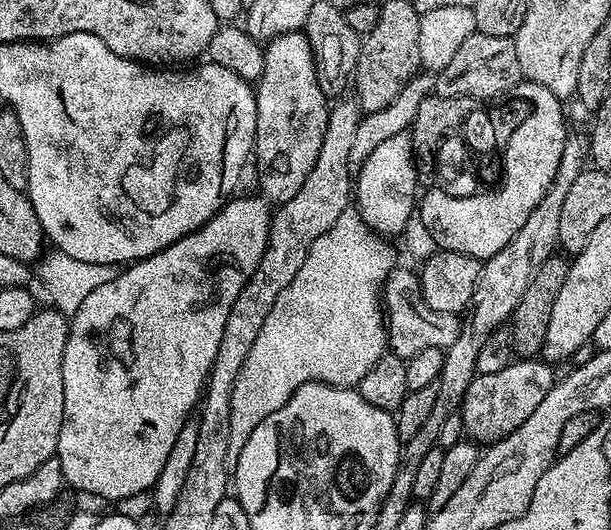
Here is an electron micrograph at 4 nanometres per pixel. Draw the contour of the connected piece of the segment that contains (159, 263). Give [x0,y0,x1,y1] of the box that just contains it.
[57,197,272,500]

